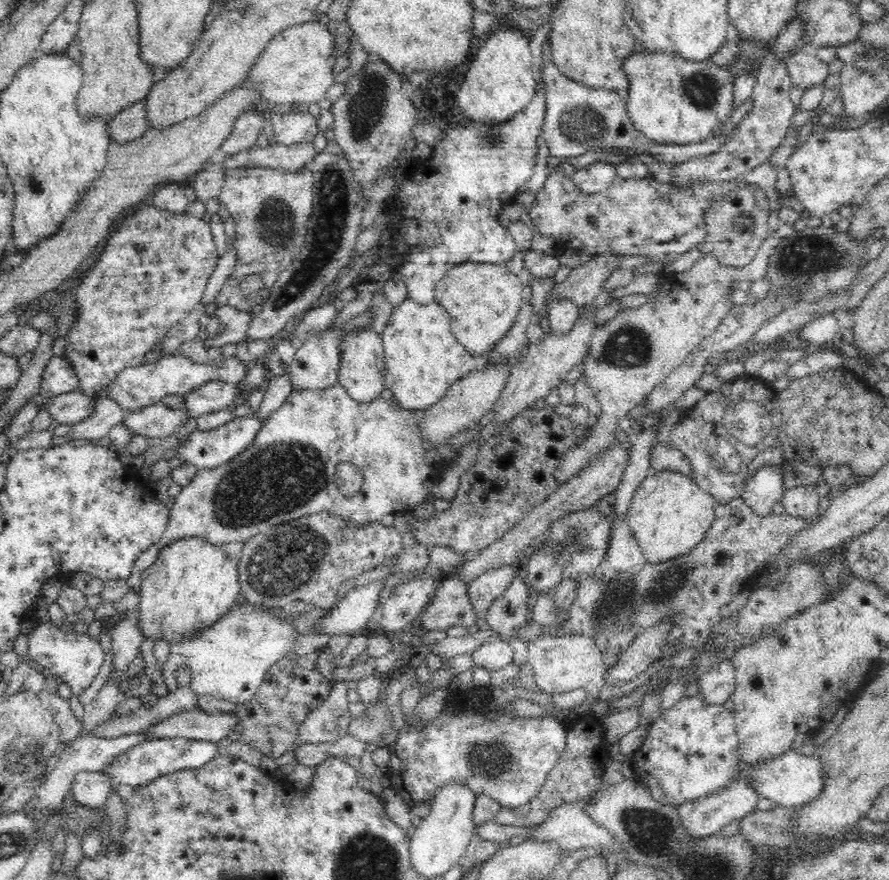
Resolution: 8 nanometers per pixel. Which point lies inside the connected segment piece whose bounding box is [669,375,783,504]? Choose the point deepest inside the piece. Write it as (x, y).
(742, 416)

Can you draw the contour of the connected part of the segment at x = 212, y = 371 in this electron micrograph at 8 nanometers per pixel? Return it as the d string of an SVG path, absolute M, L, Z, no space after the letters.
M178 352L162 356L151 364L133 365L122 369L116 379L108 384L98 395L108 395L127 412L135 411L151 404L160 403L160 399L169 394L186 395L196 387L217 378L217 366L208 363L197 363Z

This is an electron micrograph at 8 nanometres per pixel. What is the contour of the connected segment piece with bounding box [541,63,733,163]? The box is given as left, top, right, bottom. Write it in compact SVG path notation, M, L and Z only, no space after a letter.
M544 64L542 66L542 81L546 85L546 109L548 112L541 128L541 135L548 146L550 157L554 156L562 162L567 158L574 158L574 156L582 156L589 151L605 150L605 149L636 149L636 152L643 155L647 152L653 158L660 162L681 163L697 156L706 156L716 152L723 142L731 135L733 129L728 132L728 135L718 135L717 137L710 137L697 143L688 144L662 144L650 140L646 135L638 132L634 126L633 121L628 115L628 104L624 101L619 93L616 91L608 91L606 88L586 88L584 85L567 78L559 69L553 64Z

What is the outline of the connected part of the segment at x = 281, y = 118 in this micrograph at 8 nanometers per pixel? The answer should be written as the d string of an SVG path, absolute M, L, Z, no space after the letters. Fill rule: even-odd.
M294 111L290 114L269 115L273 124L272 132L278 143L292 146L314 140L318 132L318 120L306 112Z

